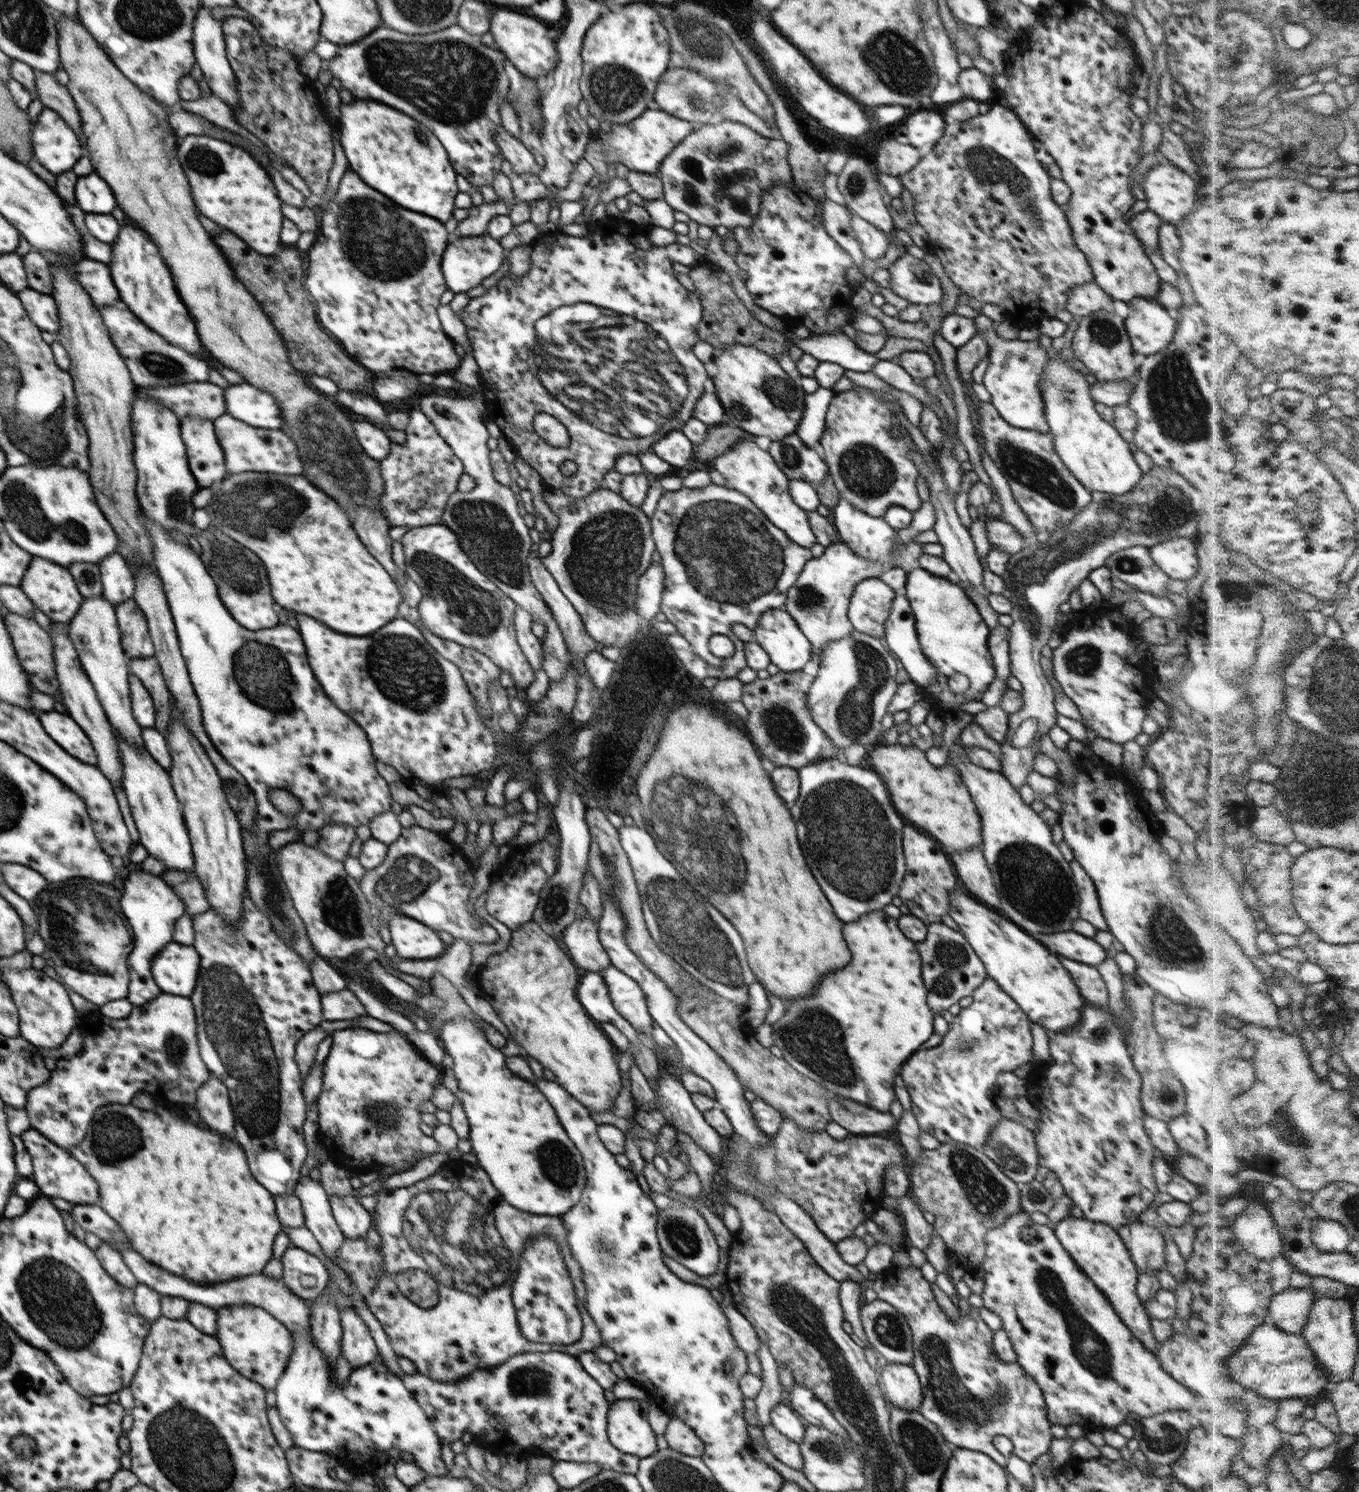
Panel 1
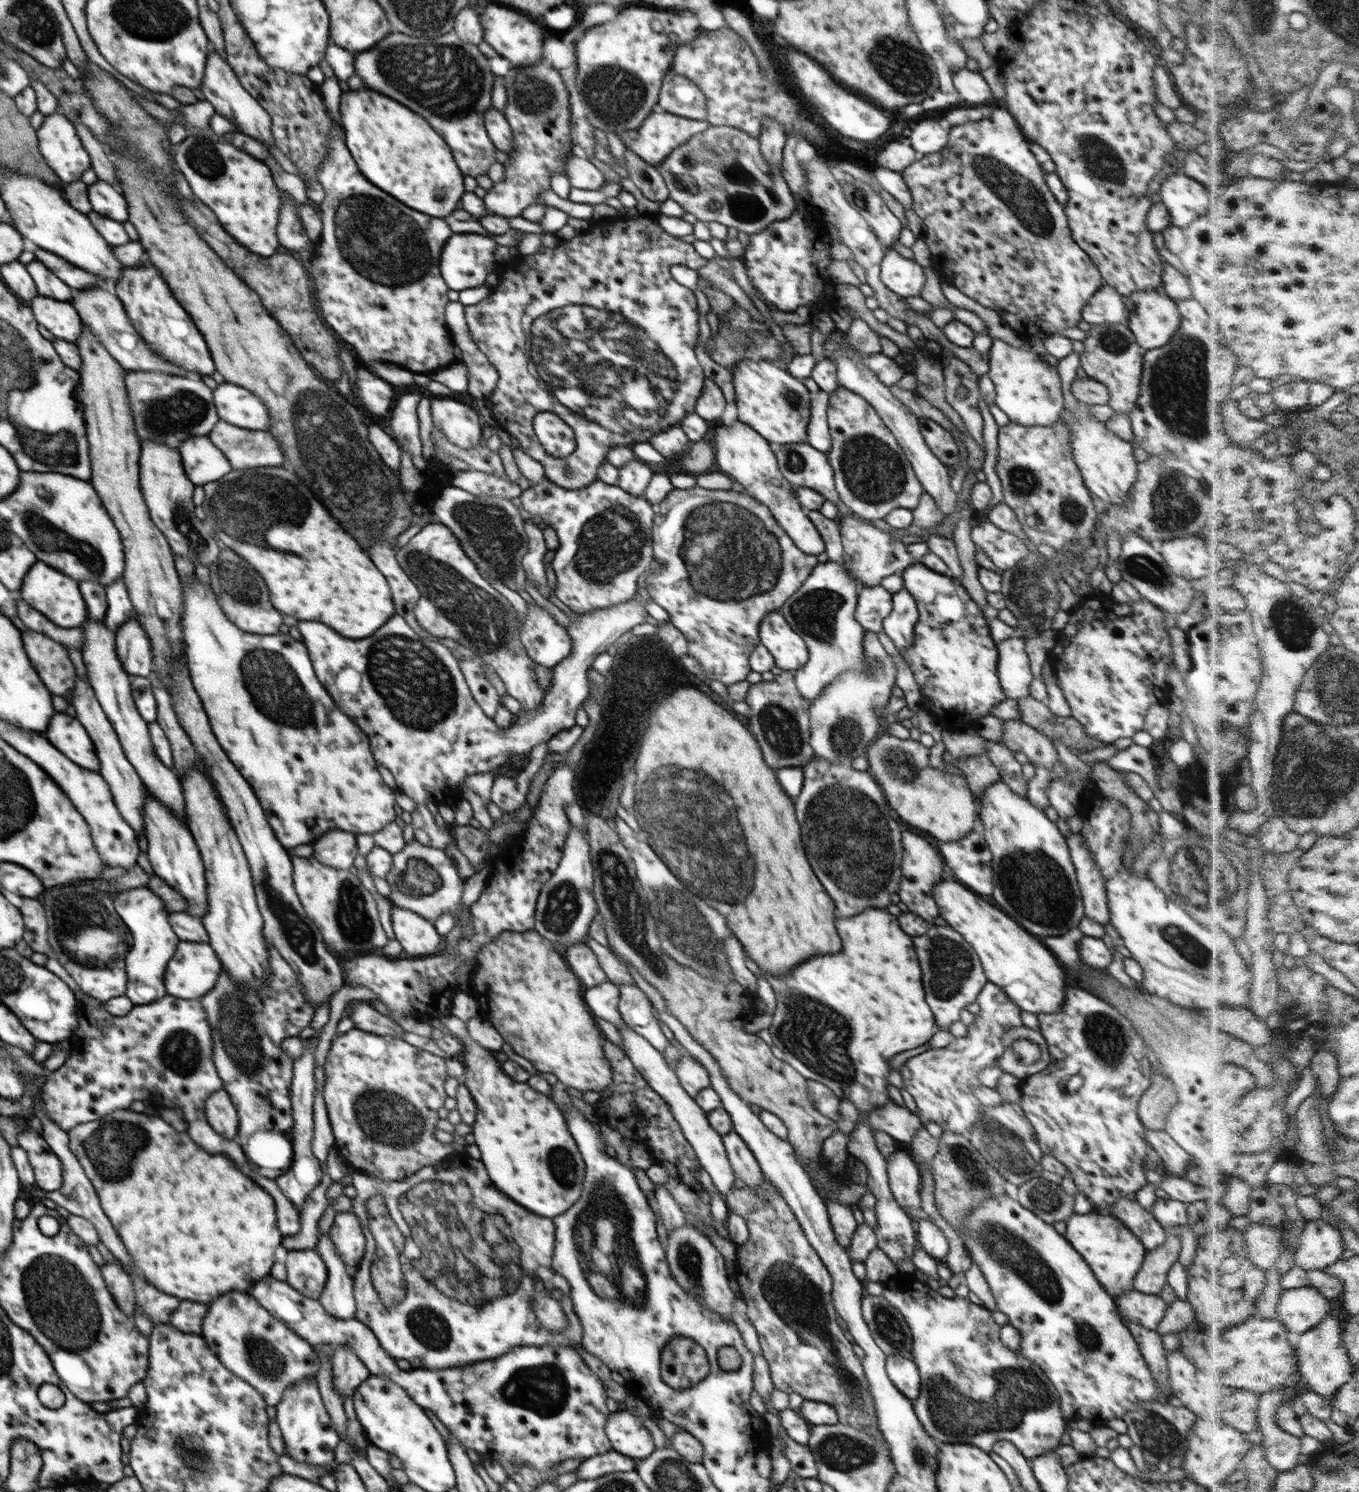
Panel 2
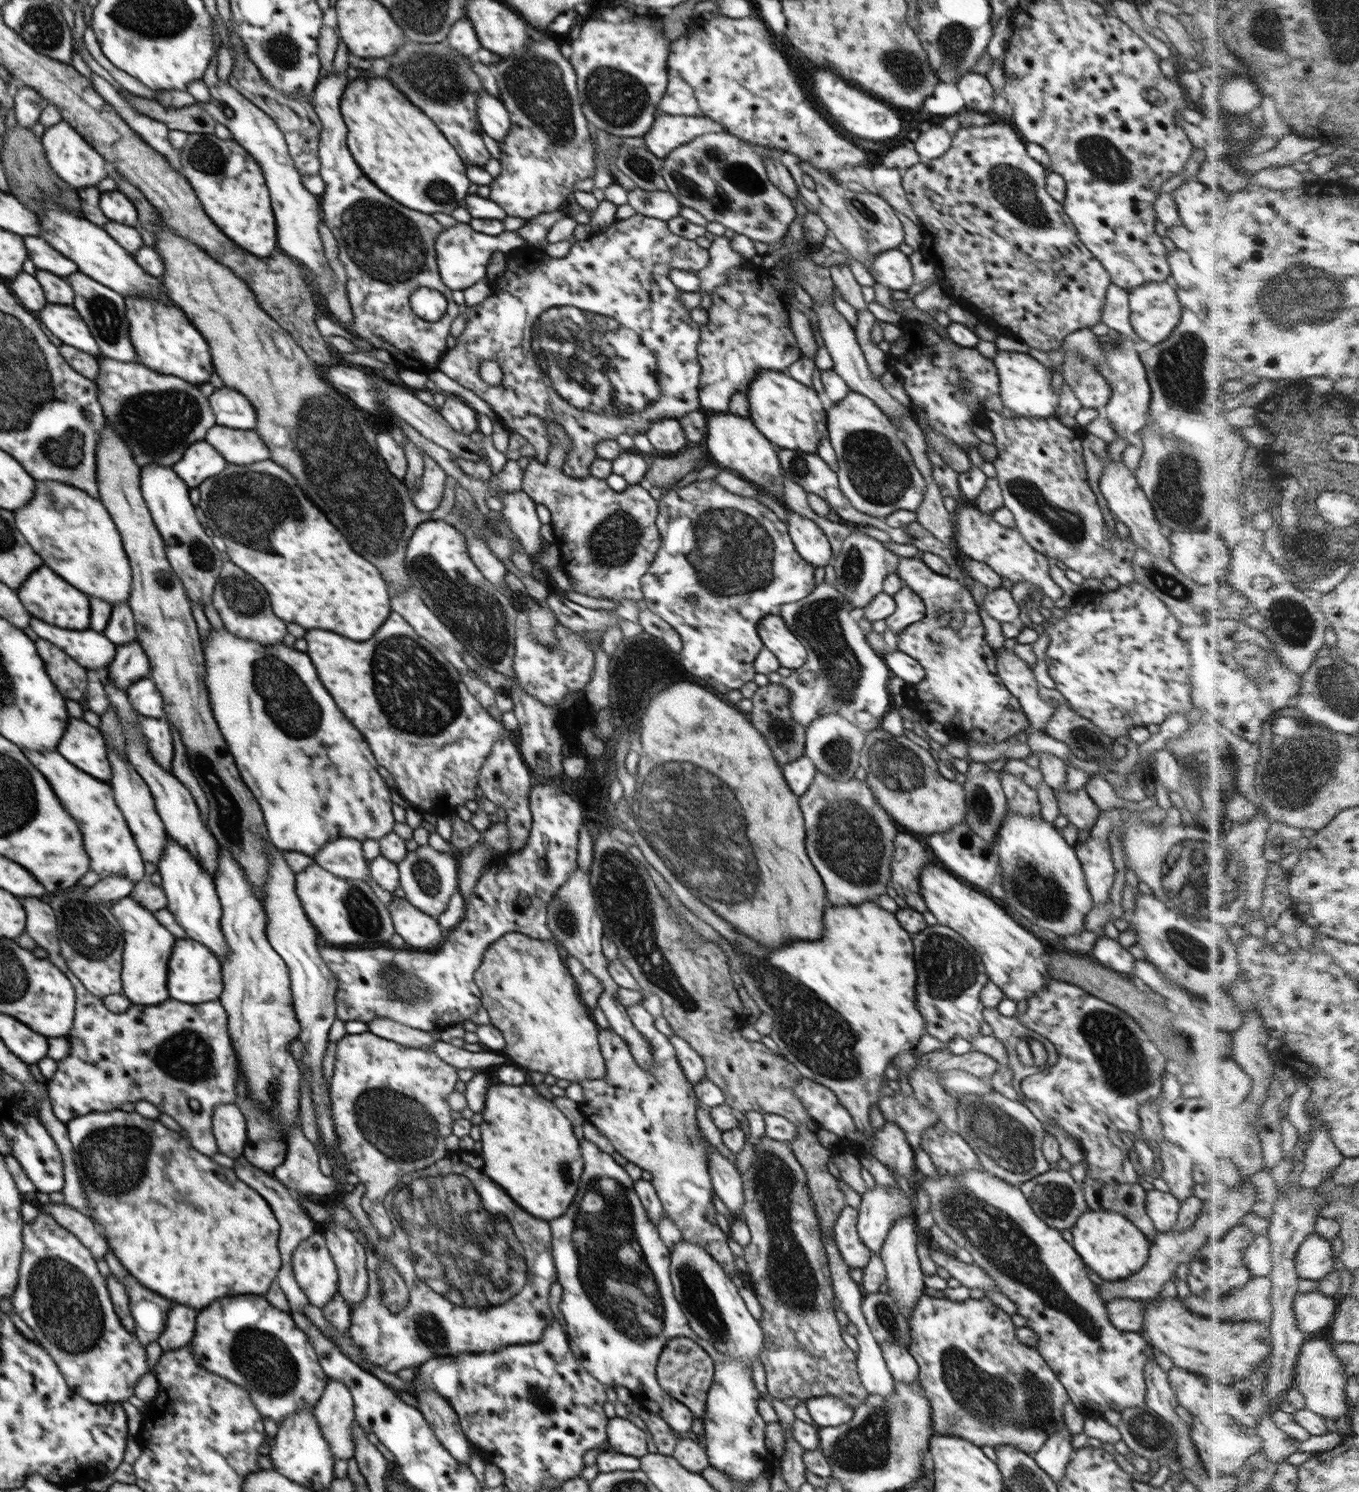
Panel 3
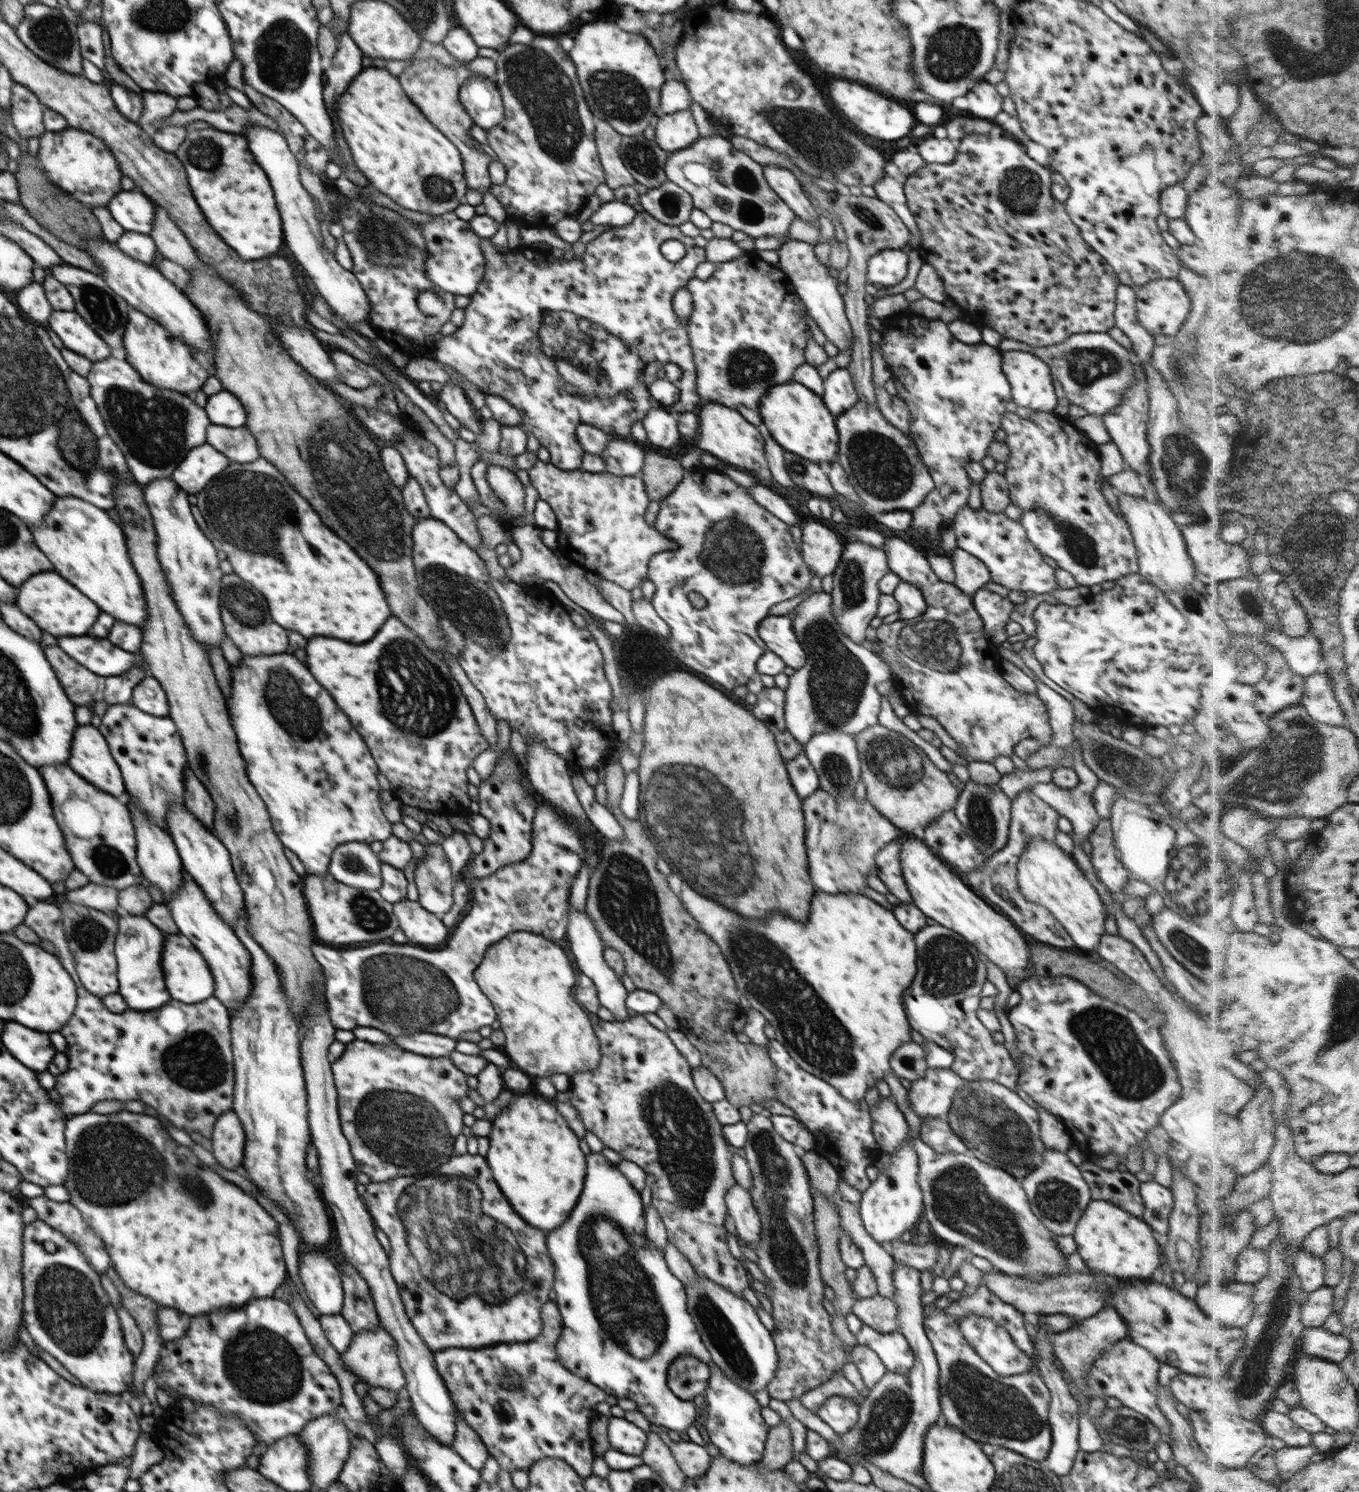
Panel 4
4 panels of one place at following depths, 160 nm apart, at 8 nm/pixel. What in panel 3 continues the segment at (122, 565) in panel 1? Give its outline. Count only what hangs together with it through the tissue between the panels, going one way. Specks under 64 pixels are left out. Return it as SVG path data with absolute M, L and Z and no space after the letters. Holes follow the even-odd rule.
M121 602L112 606L111 617L103 635L117 646L137 640L135 618L129 604Z

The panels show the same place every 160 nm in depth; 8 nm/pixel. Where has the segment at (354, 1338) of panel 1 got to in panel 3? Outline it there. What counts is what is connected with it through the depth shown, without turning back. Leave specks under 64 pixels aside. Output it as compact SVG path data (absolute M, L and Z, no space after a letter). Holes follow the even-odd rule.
M330 1378L313 1412L322 1437L330 1447L333 1461L352 1459L355 1446L352 1444L350 1432L355 1422L355 1414L353 1397L348 1387Z

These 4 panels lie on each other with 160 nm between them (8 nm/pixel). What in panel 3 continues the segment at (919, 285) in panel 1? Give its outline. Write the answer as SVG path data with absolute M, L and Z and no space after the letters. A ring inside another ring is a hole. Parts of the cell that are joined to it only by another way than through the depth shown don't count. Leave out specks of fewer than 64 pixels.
M900 249L878 253L869 267L869 272L875 282L892 290L906 291L914 283L914 273L908 255Z

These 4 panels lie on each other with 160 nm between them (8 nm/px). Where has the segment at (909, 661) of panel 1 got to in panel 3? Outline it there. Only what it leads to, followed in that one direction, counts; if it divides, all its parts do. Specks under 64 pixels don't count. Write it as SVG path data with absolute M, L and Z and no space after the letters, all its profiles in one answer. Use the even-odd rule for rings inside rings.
M904 586L896 595L895 611L885 619L890 630L895 634L902 632L908 625L913 625L925 615L925 604L908 586Z

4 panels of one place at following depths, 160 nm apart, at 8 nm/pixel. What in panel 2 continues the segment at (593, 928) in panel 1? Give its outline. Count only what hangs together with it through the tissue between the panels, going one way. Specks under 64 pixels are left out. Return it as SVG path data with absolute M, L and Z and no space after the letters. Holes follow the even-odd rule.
M572 945L568 948L567 955L564 956L571 971L578 977L584 990L594 988L604 982L606 973L598 963L598 957L594 951L586 945Z

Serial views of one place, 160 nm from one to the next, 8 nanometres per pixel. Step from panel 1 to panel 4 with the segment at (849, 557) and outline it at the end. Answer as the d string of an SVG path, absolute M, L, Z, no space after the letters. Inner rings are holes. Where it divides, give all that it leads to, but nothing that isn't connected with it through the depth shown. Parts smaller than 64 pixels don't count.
M816 592L806 597L800 605L786 615L792 619L794 632L807 654L805 665L789 676L789 685L785 689L786 729L790 730L790 734L802 745L821 732L838 729L846 734L855 735L879 724L878 713L882 700L876 684L894 679L891 668L880 655L871 651L865 644L856 644L845 636L834 618L831 604L831 594Z

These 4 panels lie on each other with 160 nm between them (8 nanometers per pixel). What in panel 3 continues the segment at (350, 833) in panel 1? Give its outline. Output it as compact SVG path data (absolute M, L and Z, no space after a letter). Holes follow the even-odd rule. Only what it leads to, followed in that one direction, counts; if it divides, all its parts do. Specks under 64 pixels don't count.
M337 838L324 845L314 856L318 866L338 878L366 881L369 864L363 853L363 841Z

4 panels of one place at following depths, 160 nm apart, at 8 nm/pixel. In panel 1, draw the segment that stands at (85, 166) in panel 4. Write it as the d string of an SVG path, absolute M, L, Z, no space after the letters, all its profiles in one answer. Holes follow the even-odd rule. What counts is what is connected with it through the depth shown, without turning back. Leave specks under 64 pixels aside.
M44 108L31 131L33 154L52 174L73 170L84 156L84 148L66 121L50 108Z

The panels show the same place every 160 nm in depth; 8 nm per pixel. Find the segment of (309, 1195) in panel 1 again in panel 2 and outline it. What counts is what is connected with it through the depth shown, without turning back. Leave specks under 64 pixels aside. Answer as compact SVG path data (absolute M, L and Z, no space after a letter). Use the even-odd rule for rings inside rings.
M328 1235L317 1241L318 1253L326 1263L328 1278L318 1299L324 1310L339 1319L354 1319L356 1301L353 1295L353 1278L350 1278L334 1243Z

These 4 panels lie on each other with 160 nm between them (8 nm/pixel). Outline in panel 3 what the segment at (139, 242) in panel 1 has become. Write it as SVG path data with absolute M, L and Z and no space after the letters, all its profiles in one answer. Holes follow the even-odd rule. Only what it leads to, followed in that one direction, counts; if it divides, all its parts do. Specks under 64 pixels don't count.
M126 296L129 337L137 354L137 362L160 374L177 376L194 385L209 382L215 371L207 340L188 320L185 312L163 296L142 298Z

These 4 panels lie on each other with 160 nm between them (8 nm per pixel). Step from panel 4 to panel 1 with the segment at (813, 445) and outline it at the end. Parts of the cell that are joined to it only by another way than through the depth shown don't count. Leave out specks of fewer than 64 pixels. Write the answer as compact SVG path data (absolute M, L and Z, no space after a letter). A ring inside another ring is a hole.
M735 344L732 348L718 350L714 362L718 373L713 378L725 414L742 430L754 437L768 437L780 441L797 431L805 409L804 389L790 378L778 361L757 348Z

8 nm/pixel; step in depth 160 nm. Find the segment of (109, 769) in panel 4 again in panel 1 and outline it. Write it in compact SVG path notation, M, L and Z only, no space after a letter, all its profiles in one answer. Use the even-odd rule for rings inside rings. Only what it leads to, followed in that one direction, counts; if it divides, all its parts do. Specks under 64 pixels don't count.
M55 710L42 711L38 718L52 740L56 740L56 744L60 744L68 754L84 761L84 764L97 764L97 754L91 740L68 714Z

